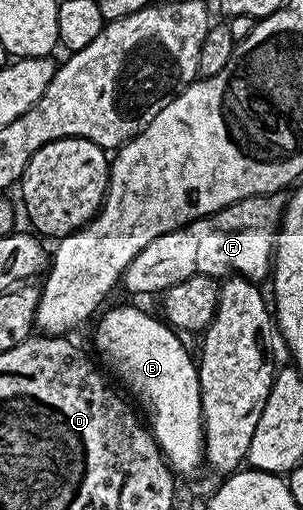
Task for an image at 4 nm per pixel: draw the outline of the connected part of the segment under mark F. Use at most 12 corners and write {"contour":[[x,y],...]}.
{"contour":[[284,195],[252,196],[171,230],[123,288],[270,275]]}

